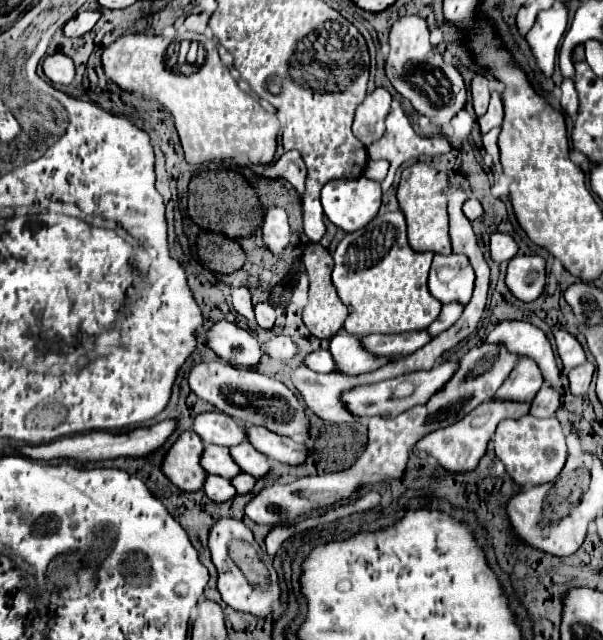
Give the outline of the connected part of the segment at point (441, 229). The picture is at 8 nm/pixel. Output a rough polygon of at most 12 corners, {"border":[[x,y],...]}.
{"border":[[401,173],[397,199],[415,251],[451,253],[447,173]]}

